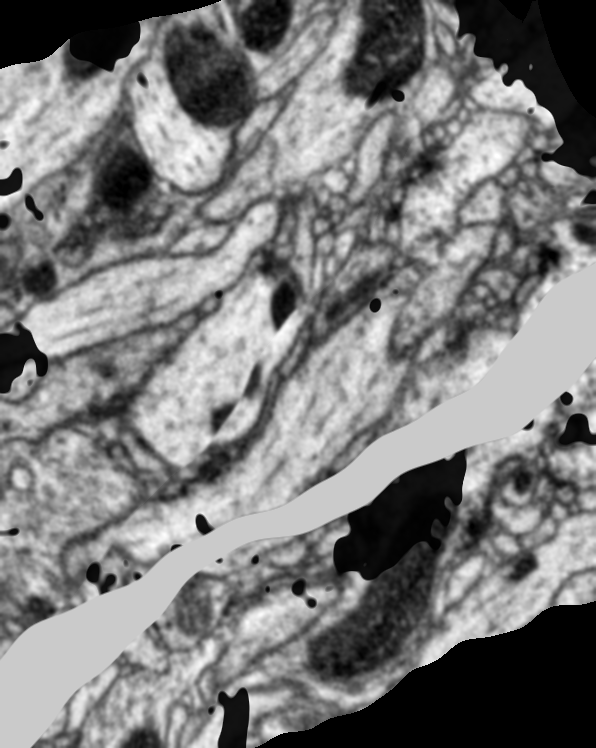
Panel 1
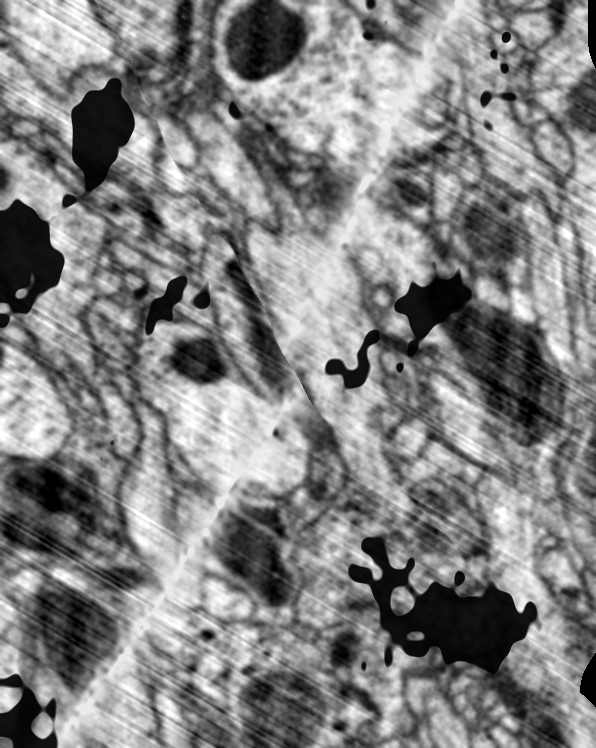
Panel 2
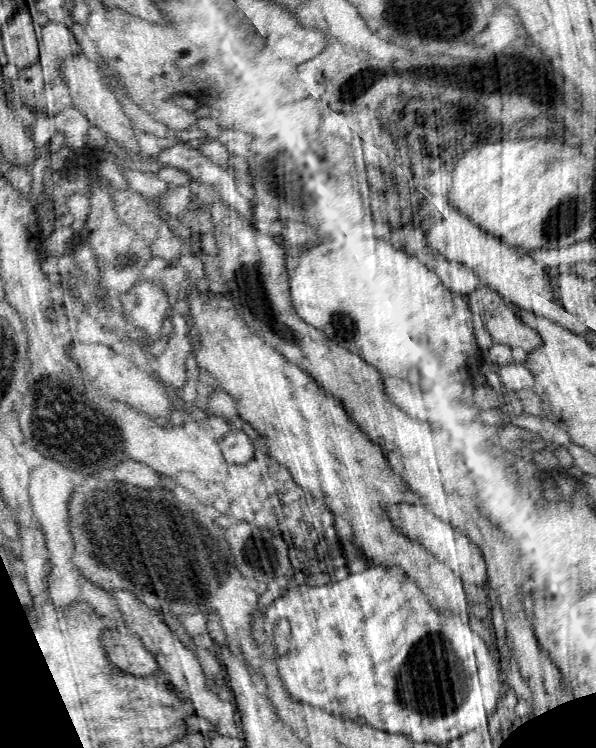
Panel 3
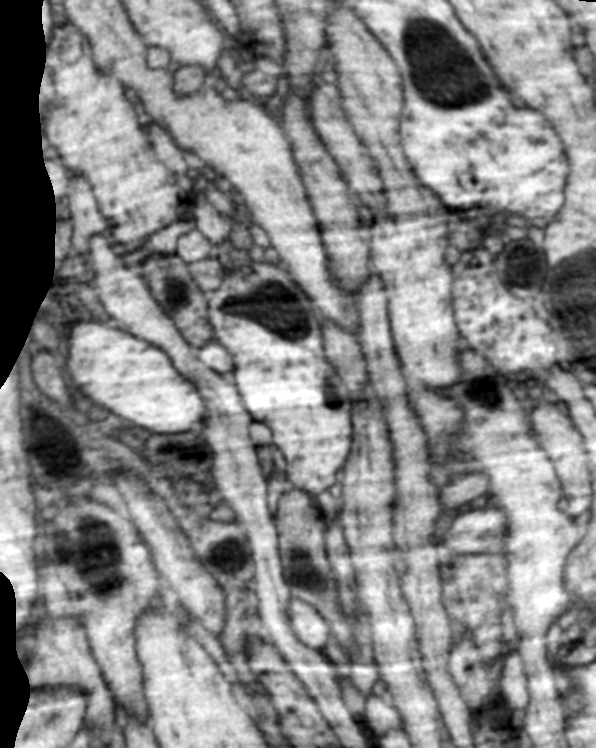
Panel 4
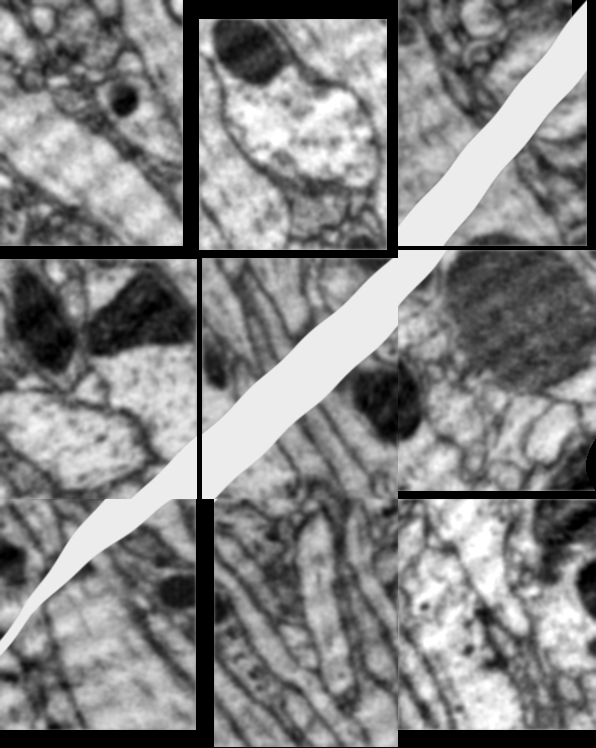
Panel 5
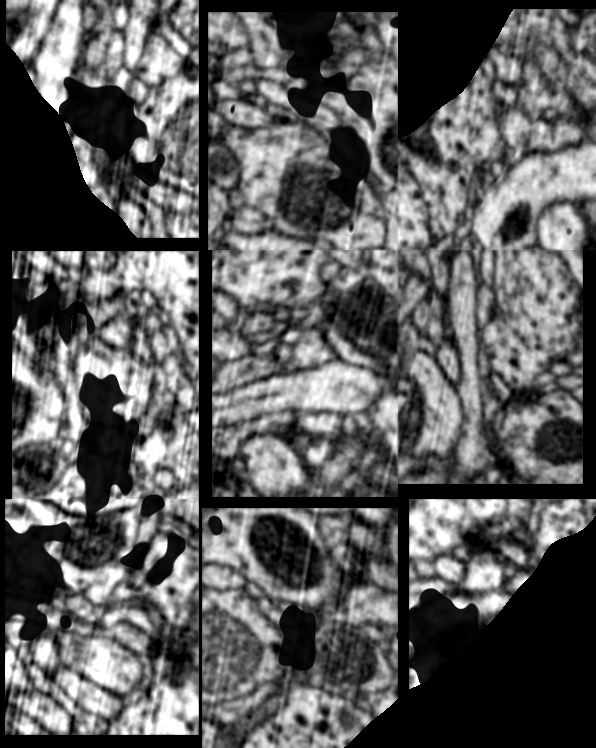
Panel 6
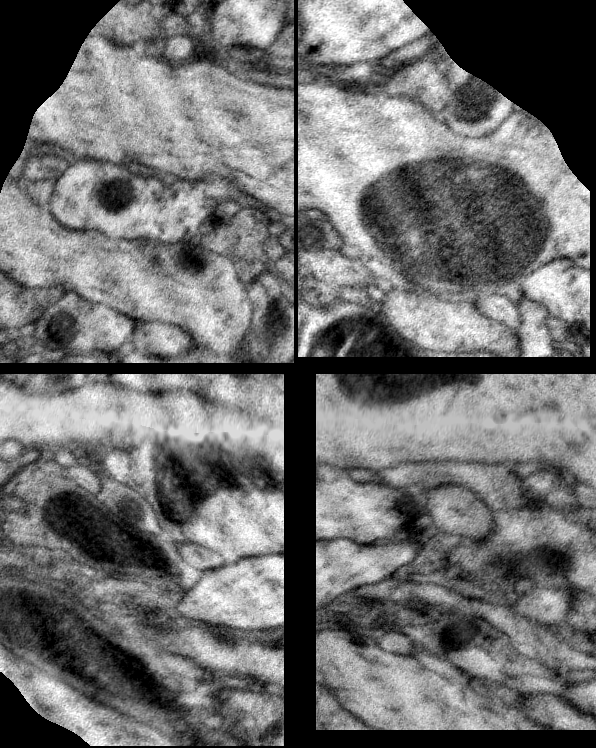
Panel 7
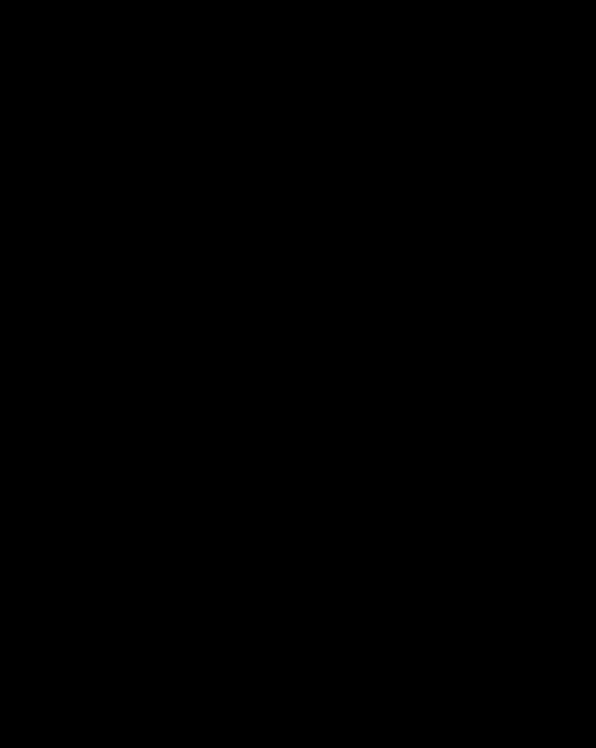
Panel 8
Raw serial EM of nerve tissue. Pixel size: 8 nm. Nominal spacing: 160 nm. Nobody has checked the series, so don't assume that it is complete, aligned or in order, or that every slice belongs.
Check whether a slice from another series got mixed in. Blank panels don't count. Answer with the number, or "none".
6

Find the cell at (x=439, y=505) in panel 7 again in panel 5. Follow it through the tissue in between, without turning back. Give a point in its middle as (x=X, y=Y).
(x=319, y=603)

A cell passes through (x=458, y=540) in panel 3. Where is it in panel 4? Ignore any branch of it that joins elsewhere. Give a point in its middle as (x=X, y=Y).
(x=356, y=164)

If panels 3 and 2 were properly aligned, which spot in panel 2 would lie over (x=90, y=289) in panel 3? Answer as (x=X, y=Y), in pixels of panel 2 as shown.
(x=452, y=493)

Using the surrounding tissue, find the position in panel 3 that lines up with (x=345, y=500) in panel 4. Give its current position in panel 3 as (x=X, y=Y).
(x=281, y=261)

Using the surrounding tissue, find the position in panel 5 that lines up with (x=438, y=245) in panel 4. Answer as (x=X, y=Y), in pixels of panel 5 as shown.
(x=280, y=235)

